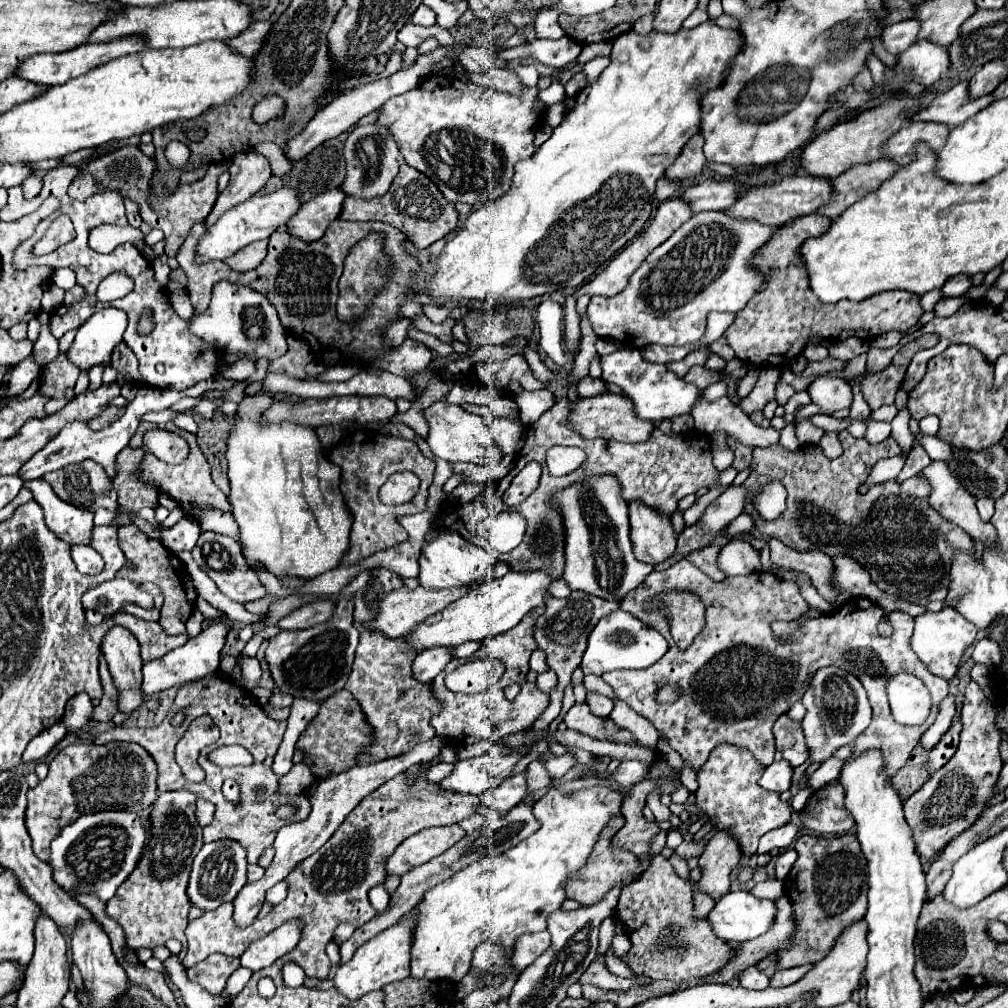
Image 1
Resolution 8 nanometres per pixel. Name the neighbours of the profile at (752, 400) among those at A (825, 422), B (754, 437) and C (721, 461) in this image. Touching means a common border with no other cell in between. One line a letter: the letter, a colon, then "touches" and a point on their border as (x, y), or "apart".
A: apart
B: touches (743, 410)
C: apart

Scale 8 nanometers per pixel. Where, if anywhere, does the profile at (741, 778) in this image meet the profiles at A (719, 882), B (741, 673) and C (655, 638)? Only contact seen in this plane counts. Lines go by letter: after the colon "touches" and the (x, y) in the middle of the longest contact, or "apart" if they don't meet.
A: touches (735, 841)
B: touches (737, 747)
C: apart

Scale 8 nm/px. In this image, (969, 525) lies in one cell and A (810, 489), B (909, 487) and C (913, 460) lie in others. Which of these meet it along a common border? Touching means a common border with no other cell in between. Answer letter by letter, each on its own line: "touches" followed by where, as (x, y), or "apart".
A: touches (948, 519)
B: touches (928, 483)
C: touches (925, 467)

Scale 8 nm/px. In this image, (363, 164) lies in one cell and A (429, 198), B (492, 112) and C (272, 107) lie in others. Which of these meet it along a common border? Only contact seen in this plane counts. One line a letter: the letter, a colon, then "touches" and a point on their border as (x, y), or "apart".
A: touches (380, 195)
B: touches (391, 137)
C: apart

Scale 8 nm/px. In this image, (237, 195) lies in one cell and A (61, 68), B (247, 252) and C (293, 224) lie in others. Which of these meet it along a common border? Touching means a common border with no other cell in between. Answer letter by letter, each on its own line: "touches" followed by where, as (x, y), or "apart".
A: apart
B: apart
C: apart

